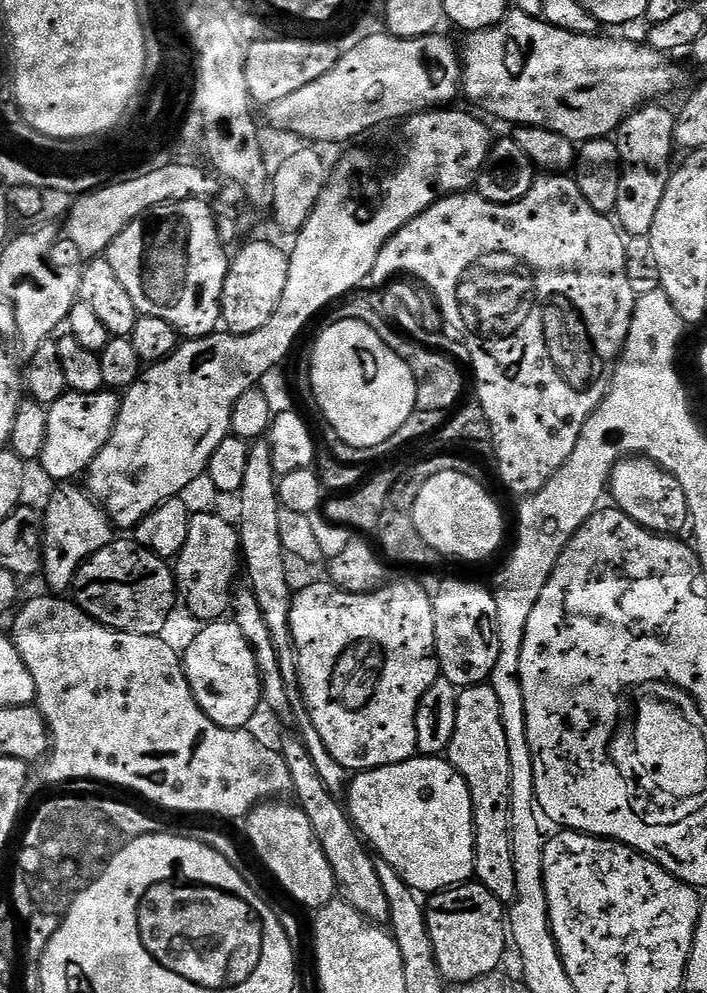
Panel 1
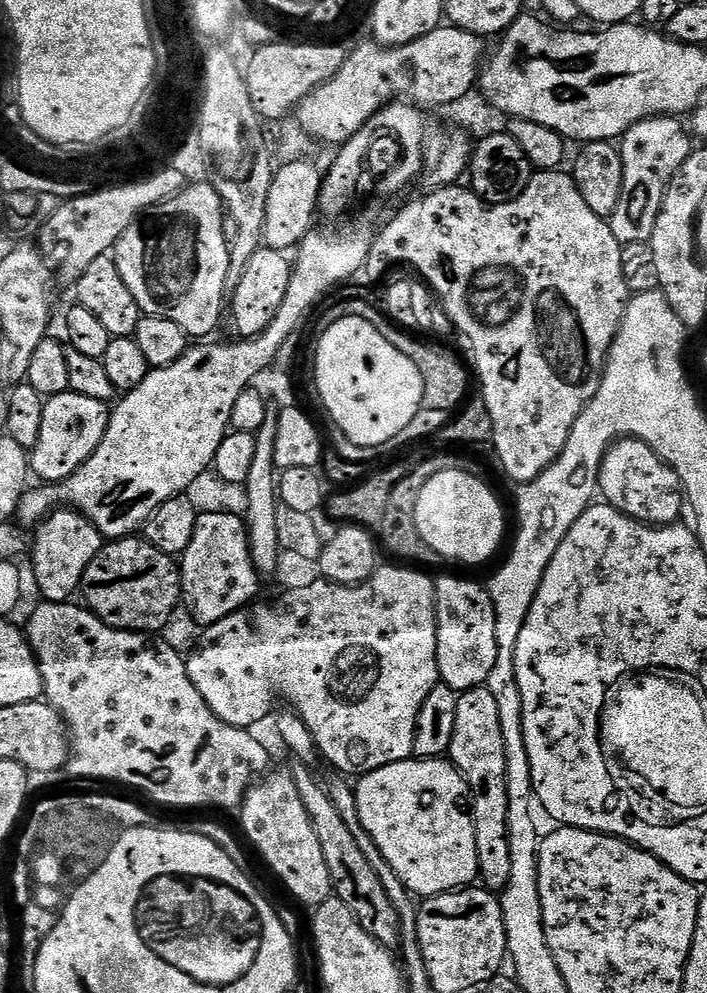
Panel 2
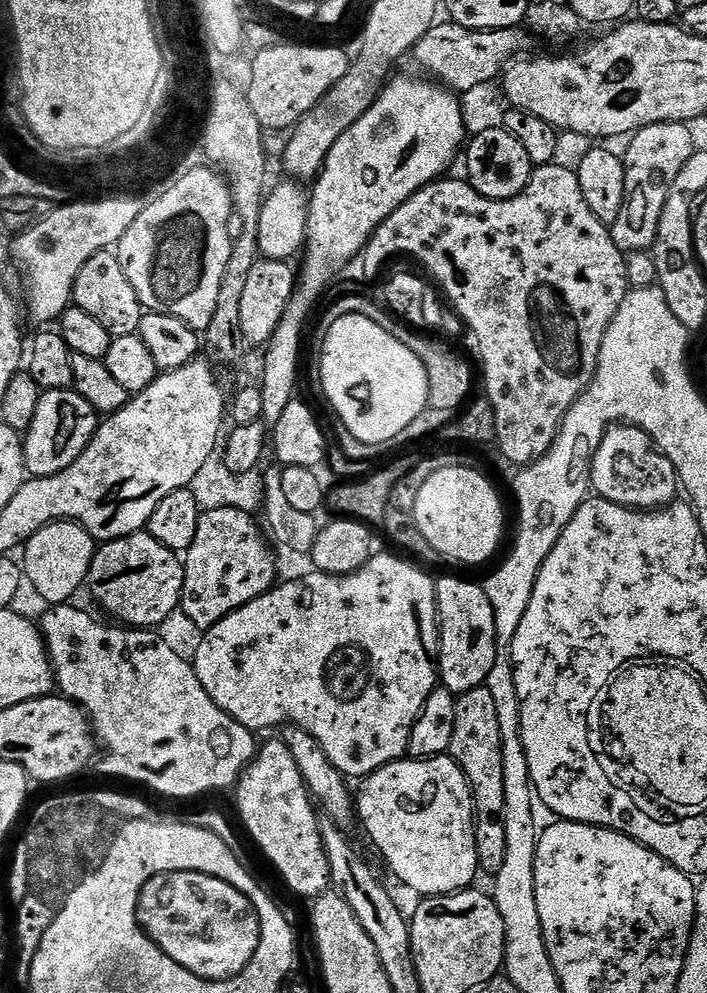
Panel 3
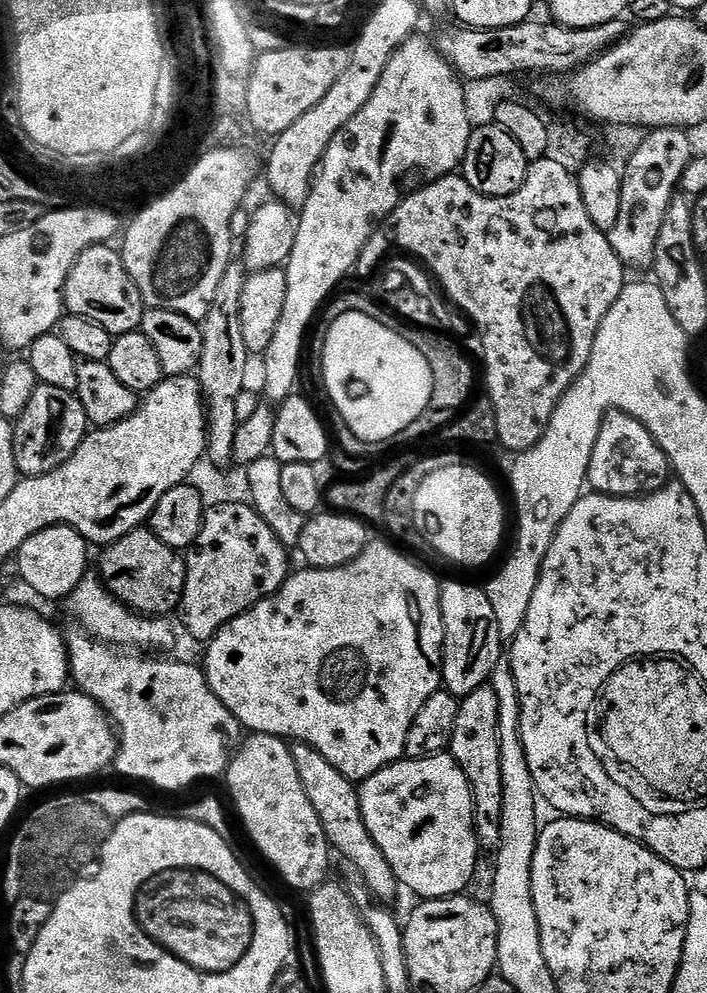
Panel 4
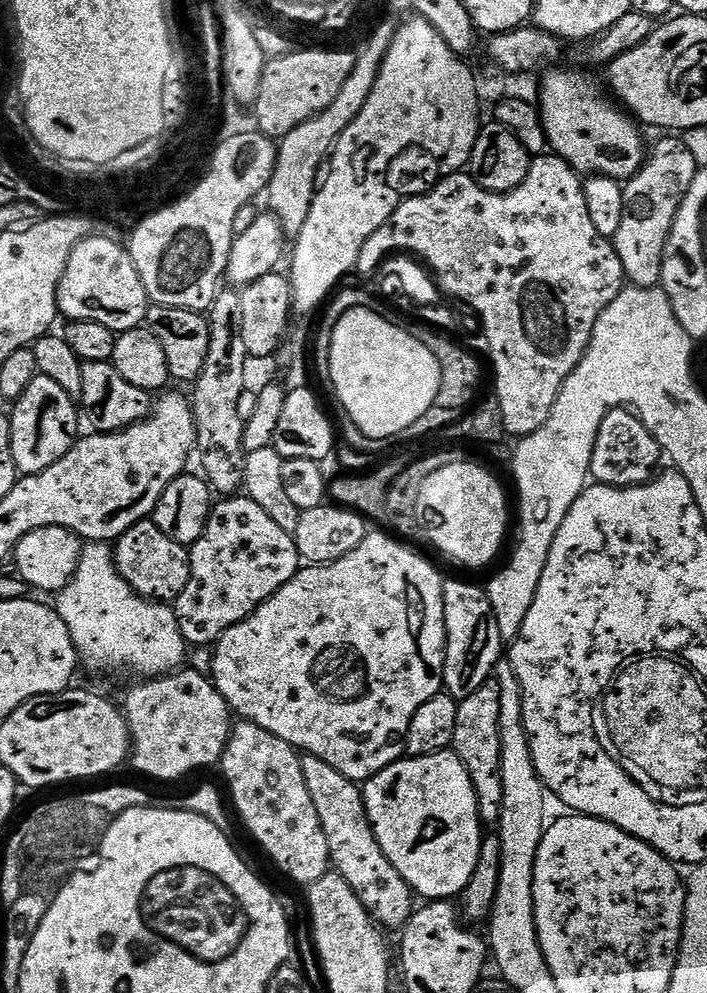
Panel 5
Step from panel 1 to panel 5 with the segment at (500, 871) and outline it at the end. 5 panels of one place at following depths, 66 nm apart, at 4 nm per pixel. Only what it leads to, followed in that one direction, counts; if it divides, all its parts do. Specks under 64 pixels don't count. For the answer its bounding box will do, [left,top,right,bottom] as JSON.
[451,678,504,802]

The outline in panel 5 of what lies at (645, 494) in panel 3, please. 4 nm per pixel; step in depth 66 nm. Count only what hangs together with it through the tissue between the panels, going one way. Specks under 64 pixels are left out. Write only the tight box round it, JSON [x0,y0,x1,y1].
[589,406,662,488]

